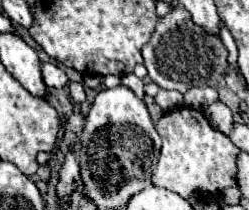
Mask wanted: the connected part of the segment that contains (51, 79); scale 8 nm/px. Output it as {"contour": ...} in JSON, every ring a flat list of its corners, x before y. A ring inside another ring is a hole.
{"contour":[[43,63,41,65,41,73,43,73,43,81,45,81,47,87,61,89,69,81,67,75,65,75,65,71,57,63]]}

